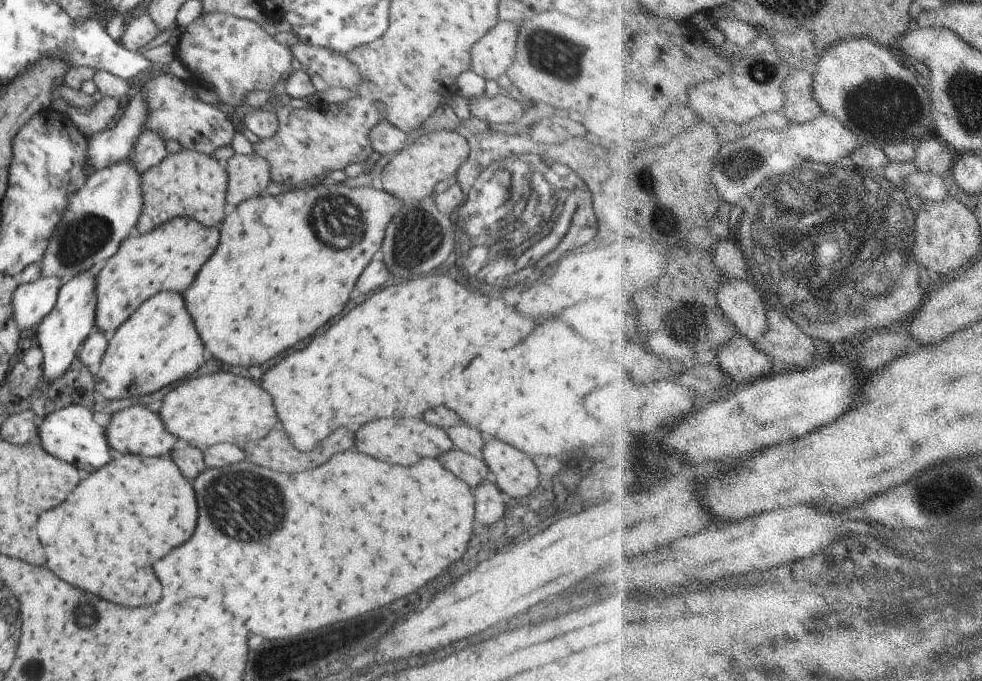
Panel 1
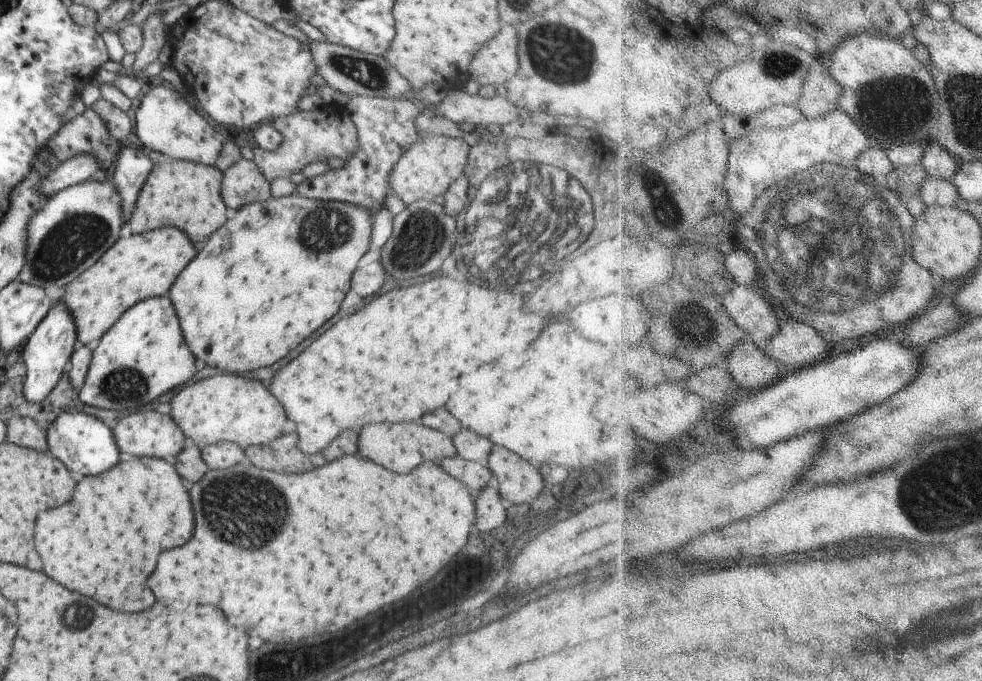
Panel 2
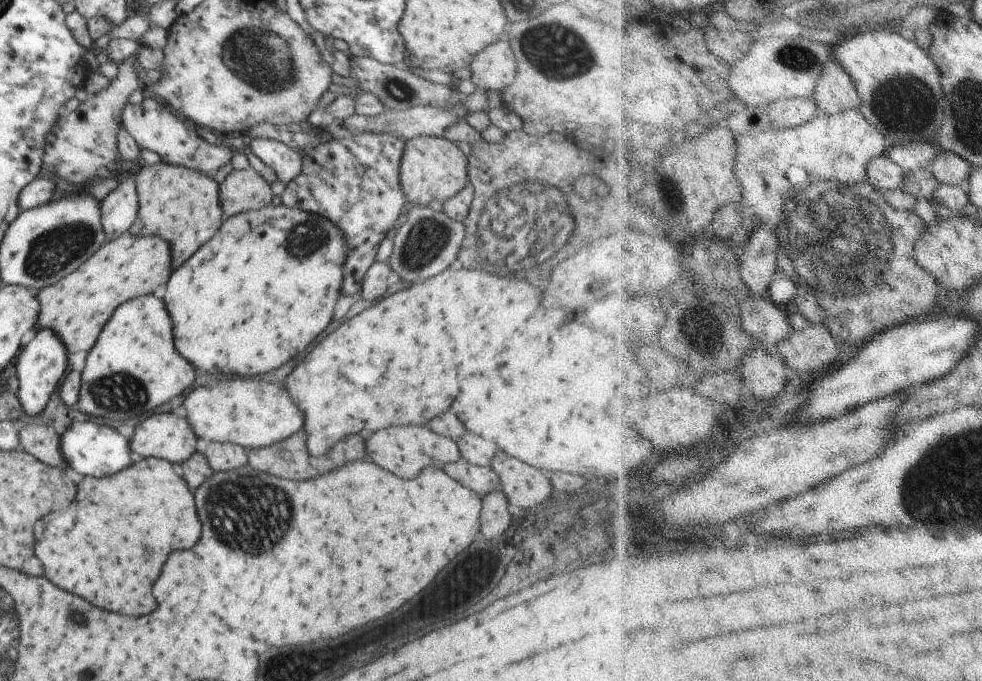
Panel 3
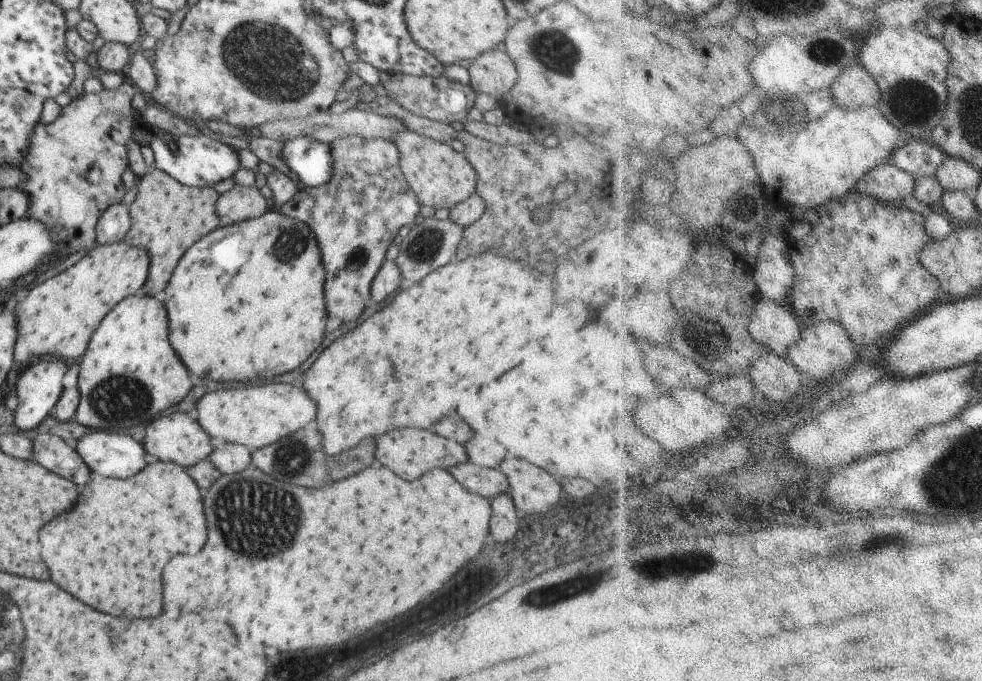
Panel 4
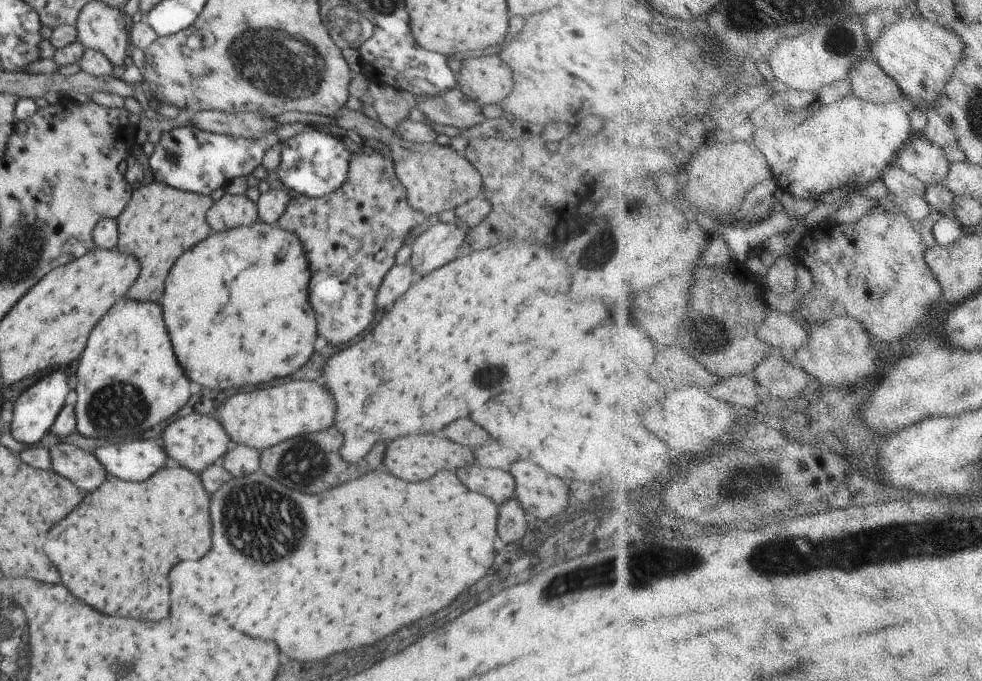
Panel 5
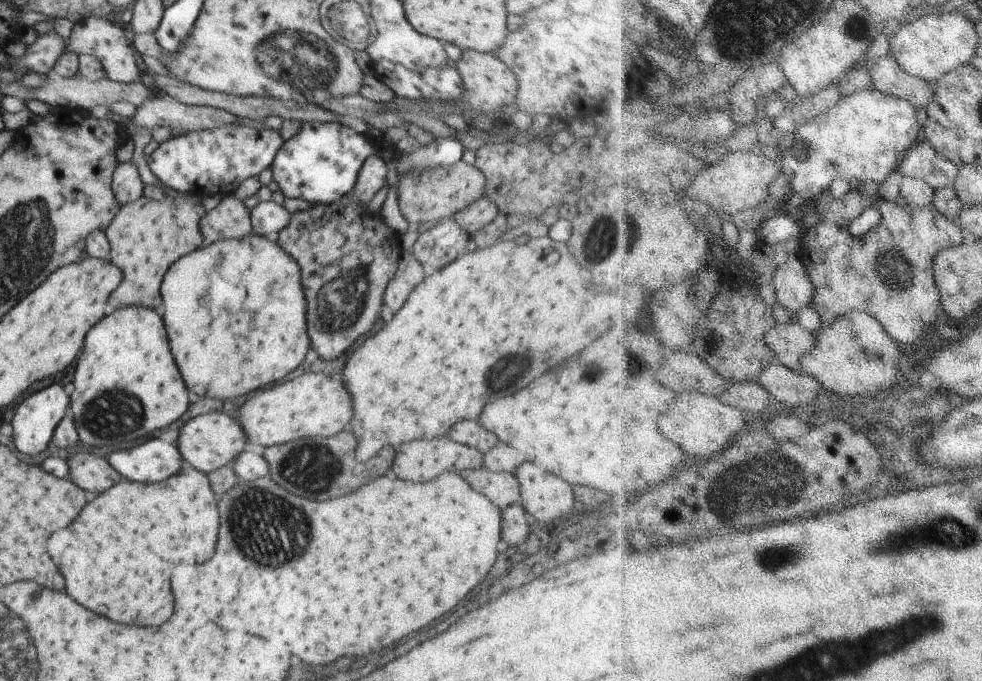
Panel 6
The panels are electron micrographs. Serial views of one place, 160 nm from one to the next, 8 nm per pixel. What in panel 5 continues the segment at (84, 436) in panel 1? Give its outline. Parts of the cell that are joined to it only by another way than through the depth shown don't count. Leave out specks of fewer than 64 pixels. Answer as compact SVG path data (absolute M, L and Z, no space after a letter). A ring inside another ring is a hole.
M140 438L106 441L105 446L97 446L92 454L108 474L126 482L150 478L164 466L168 457L160 444Z

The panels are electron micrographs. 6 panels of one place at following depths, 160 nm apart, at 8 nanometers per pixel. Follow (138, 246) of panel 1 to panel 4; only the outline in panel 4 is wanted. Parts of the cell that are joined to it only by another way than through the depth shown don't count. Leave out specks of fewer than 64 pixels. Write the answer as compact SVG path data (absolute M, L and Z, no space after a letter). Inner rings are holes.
M120 241L91 248L90 252L76 264L32 288L23 300L14 302L19 330L13 350L15 364L30 366L34 362L34 358L38 358L38 356L58 356L58 359L64 358L65 361L66 358L76 359L76 356L80 356L86 350L86 344L88 344L92 332L102 322L102 318L118 302L130 294L136 294L144 286L144 282L148 278L148 266L150 266L150 258L148 258L146 248L128 246Z

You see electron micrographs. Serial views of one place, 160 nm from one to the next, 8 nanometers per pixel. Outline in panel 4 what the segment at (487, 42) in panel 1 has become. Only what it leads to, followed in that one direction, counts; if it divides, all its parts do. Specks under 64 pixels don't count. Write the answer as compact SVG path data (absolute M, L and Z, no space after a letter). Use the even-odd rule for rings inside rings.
M504 47L490 50L470 60L469 86L474 93L488 94L501 100L516 84L517 71Z

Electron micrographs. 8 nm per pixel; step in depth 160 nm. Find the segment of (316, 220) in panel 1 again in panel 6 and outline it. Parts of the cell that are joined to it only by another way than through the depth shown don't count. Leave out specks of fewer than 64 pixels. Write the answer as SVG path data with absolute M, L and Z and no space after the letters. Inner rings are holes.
M252 233L240 240L220 240L216 244L198 248L186 256L182 256L172 268L166 272L164 282L162 282L162 306L164 306L164 324L168 330L168 342L170 350L174 354L174 360L180 368L180 374L184 376L186 386L196 392L198 396L208 396L208 398L234 398L234 396L244 396L248 392L266 388L274 382L280 382L286 378L290 372L294 372L300 364L306 352L310 350L310 338L308 338L308 326L306 326L306 300L304 300L304 290L300 284L301 268L284 249L280 248L276 239L258 236Z

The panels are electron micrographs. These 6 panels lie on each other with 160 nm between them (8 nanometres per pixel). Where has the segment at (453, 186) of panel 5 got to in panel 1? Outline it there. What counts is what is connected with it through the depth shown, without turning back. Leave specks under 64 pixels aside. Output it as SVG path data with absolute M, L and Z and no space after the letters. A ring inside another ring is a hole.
M450 130L430 132L418 136L414 142L406 145L404 150L391 157L384 166L380 179L381 187L402 203L418 201L433 196L436 184L454 178L470 154L467 137Z

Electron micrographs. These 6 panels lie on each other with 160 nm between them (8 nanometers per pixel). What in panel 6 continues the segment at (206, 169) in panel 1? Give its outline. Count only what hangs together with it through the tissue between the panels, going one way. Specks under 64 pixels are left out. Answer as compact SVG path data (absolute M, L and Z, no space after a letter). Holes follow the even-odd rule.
M192 193L184 196L165 195L162 200L138 198L116 214L105 234L110 244L110 260L124 272L122 284L112 292L110 304L118 306L146 306L158 308L160 284L166 270L184 254L202 244L202 234L198 228L200 220L207 214L201 198Z

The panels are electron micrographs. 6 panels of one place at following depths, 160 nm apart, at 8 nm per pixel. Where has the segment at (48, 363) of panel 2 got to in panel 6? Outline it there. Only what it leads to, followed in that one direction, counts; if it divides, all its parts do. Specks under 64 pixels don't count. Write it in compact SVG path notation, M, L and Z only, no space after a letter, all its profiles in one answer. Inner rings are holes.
M52 384L52 386L38 390L36 394L32 394L26 400L21 401L14 412L11 423L16 448L28 456L34 456L34 454L40 454L46 450L52 445L53 434L60 420L67 414L69 405L71 405L71 398L62 388L62 384Z

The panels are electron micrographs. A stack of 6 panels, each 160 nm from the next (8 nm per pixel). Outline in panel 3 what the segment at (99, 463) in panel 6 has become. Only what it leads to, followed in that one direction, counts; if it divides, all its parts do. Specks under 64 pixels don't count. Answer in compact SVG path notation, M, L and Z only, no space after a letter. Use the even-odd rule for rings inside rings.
M30 420L19 425L19 441L20 448L36 456L38 460L50 466L62 466L62 468L68 466L61 453L61 435L54 427L36 424L36 421Z

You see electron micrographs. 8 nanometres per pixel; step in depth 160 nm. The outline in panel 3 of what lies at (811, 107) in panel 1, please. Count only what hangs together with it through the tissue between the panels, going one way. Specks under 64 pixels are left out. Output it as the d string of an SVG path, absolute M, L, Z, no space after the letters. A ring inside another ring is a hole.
M838 60L827 62L814 97L820 112L829 115L858 109L863 104L855 82Z

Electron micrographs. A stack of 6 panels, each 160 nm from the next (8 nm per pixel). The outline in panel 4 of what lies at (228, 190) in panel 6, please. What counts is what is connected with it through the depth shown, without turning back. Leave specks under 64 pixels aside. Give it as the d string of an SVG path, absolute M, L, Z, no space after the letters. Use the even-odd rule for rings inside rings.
M188 134L188 136L173 136L172 140L178 146L176 152L171 152L167 146L168 142L164 142L161 137L154 139L149 145L154 151L156 158L155 169L172 176L172 179L180 184L188 187L198 186L198 188L206 188L212 184L218 184L226 178L231 178L240 168L240 156L236 148L222 144L218 140L213 140L208 135Z

